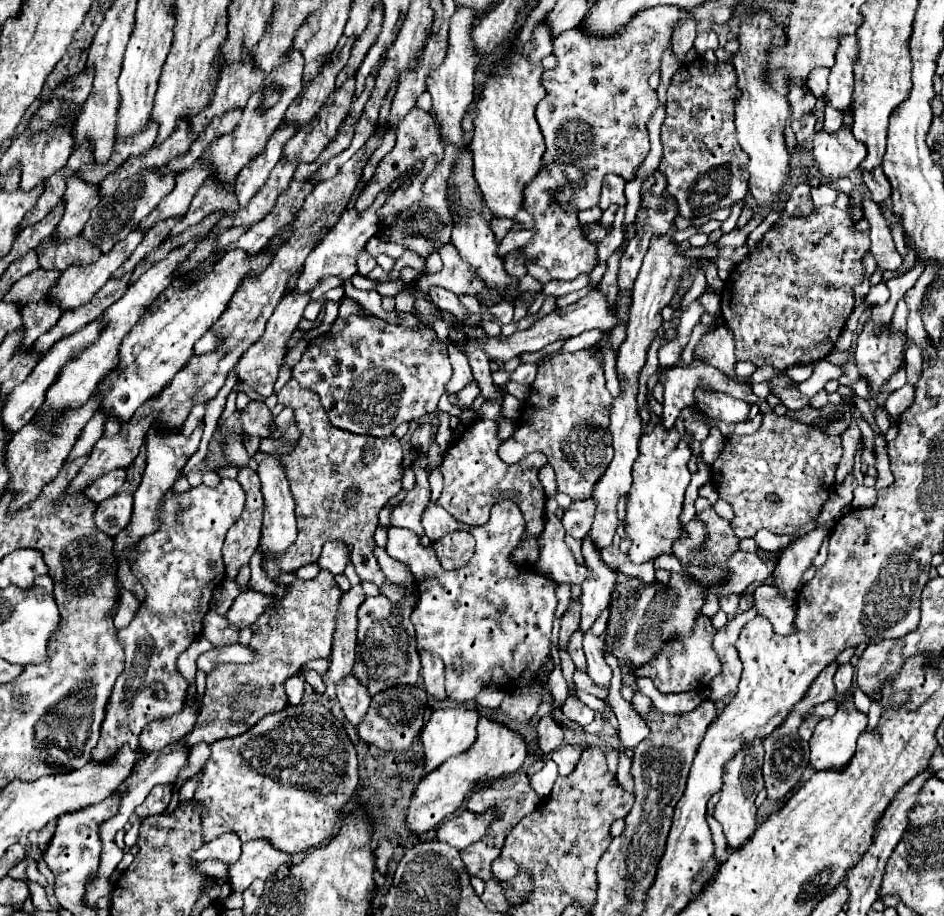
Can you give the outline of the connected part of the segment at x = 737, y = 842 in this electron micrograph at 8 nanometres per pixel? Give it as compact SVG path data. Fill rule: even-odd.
M753 741L743 751L739 751L733 757L731 763L727 763L727 773L723 777L723 787L721 787L721 799L719 799L719 803L715 807L713 817L721 823L723 833L727 837L727 847L731 851L739 849L755 833L755 827L757 827L755 799L757 799L757 793L761 789L765 789L761 763L763 763L763 745L761 745L761 741Z

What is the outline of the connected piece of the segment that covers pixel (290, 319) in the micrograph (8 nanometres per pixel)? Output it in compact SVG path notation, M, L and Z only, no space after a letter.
M295 293L283 295L275 313L267 321L263 339L259 339L259 343L253 343L243 353L239 363L235 365L237 379L247 383L251 389L255 389L263 397L269 397L273 393L273 385L275 385L275 379L277 379L277 373L279 373L279 367L281 367L281 361L283 361L283 355L285 355L285 343L291 337L291 333L297 329L299 321L303 319L303 311L305 311L307 303L309 303L309 293L305 293L305 295L295 295Z

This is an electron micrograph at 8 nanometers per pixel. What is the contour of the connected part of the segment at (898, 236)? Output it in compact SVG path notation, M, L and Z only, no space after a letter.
M889 224L889 228L891 230L895 248L904 260L907 254L907 249L904 240L904 229L901 225L895 226L893 224Z

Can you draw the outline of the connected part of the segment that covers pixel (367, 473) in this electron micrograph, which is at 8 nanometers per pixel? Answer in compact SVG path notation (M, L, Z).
M293 377L277 393L277 399L279 399L279 403L295 411L295 425L297 425L297 429L301 433L295 447L293 447L293 451L281 455L285 477L289 481L289 489L293 493L295 505L297 505L295 515L297 515L297 529L299 529L297 541L289 547L289 551L281 559L281 569L285 573L293 573L293 571L297 571L299 567L303 567L307 563L317 562L323 543L333 541L333 539L341 539L347 545L351 545L351 549L353 549L351 563L355 565L355 571L357 571L359 579L361 581L371 581L377 587L383 587L387 577L383 575L383 571L381 571L381 567L377 563L377 557L373 553L375 547L377 547L373 535L375 535L375 529L377 529L377 515L379 515L381 507L401 491L403 453L401 453L399 439L395 435L389 435L389 437L351 435L349 431L333 427L331 421L327 419L327 413L323 411L323 405L319 403L319 395L315 395L313 391L303 389Z

